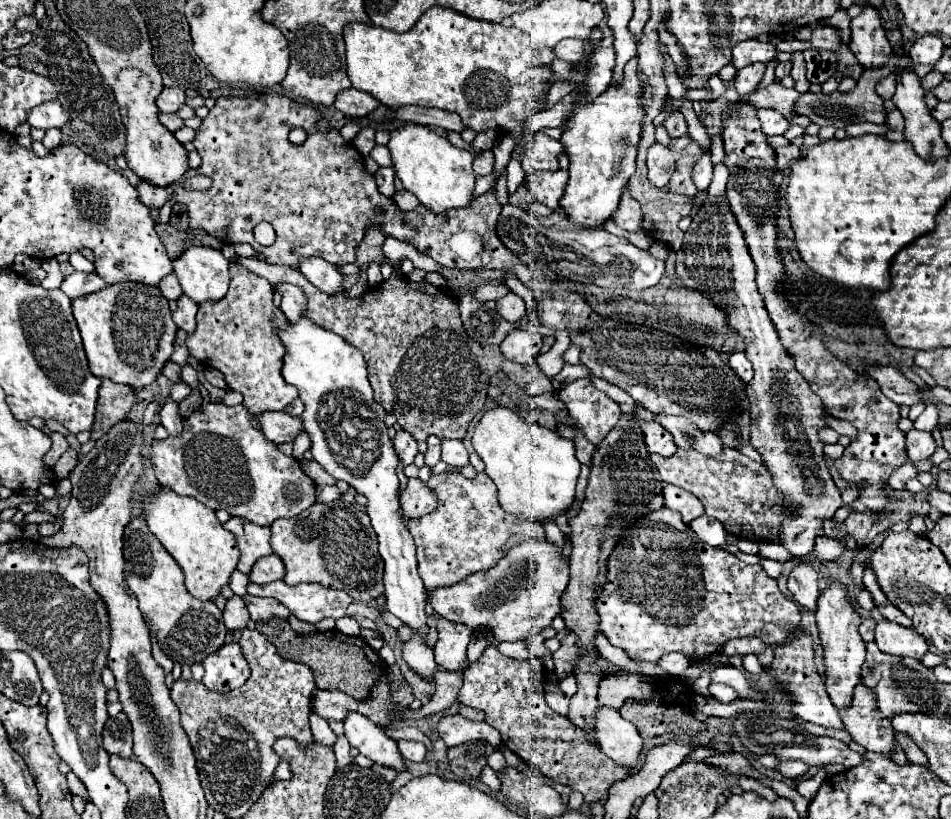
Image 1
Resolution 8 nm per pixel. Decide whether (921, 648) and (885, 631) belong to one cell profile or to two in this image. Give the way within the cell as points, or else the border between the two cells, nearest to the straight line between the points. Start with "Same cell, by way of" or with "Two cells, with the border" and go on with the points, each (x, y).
Same cell, by way of (901, 647)

